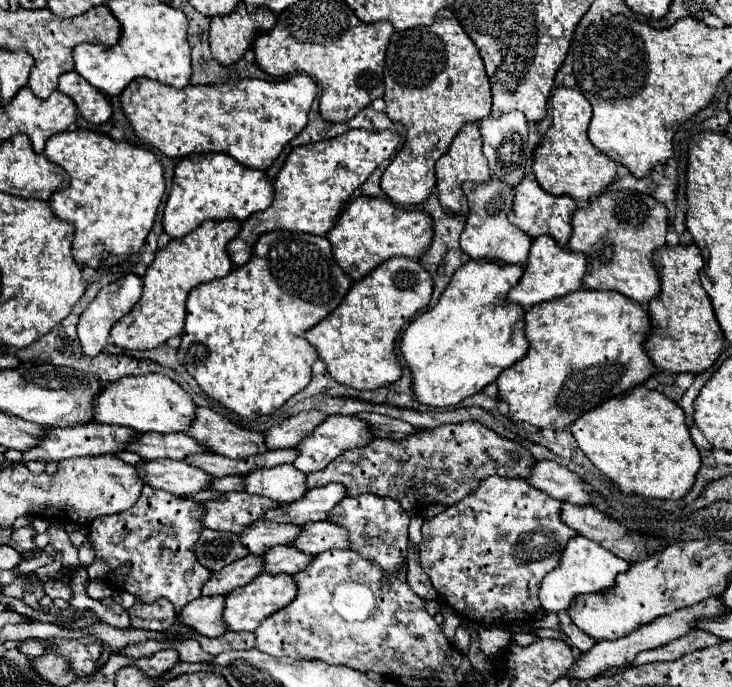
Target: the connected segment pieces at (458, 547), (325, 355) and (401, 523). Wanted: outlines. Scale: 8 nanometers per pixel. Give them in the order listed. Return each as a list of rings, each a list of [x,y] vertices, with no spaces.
[[[488,476],[480,486],[464,496],[462,502],[446,508],[434,518],[422,524],[422,544],[420,544],[420,566],[430,576],[434,590],[444,604],[464,616],[468,622],[500,626],[518,620],[530,620],[538,610],[538,584],[542,578],[558,564],[558,556],[566,546],[566,540],[574,536],[558,512],[560,500],[538,492],[522,478],[502,478]]]
[[[390,258],[368,276],[354,282],[348,290],[348,296],[338,304],[338,308],[306,332],[306,340],[318,350],[320,360],[326,364],[326,370],[338,384],[344,384],[356,390],[376,390],[400,378],[402,368],[398,366],[398,360],[394,354],[394,342],[402,332],[402,328],[406,326],[406,322],[410,322],[410,318],[416,312],[428,308],[430,296],[432,296],[432,280],[430,280],[430,274],[418,264],[418,260]]]
[[[362,494],[356,498],[346,496],[336,504],[336,508],[332,508],[332,512],[328,514],[328,520],[348,530],[350,550],[358,552],[372,564],[380,566],[386,576],[396,576],[400,570],[404,570],[406,556],[408,556],[410,516],[400,508],[398,502],[390,498],[380,498],[374,494]]]

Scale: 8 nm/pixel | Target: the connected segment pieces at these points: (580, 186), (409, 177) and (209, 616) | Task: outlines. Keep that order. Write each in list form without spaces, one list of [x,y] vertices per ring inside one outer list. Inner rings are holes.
[[[566,86],[552,90],[550,104],[554,122],[534,152],[532,172],[538,184],[554,196],[566,194],[574,200],[592,200],[616,180],[616,162],[604,156],[600,150],[596,150],[588,140],[592,106],[578,90]]]
[[[444,8],[430,26],[392,34],[386,50],[384,84],[386,114],[404,124],[406,144],[382,174],[380,186],[394,204],[416,206],[436,188],[434,164],[448,152],[460,128],[490,116],[490,80],[478,48],[460,28],[452,10]]]
[[[224,596],[196,598],[182,608],[178,618],[188,628],[204,636],[218,638],[226,632],[226,624],[222,624],[222,604],[224,604]]]

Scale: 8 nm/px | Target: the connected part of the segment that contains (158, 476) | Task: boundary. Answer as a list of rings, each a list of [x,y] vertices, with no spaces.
[[[148,460],[136,464],[136,472],[144,484],[166,490],[170,494],[196,494],[210,484],[212,476],[206,476],[200,468],[186,464],[184,460]]]

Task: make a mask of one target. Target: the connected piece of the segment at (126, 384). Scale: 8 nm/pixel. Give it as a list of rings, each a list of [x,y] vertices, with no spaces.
[[[146,374],[146,376],[126,376],[122,380],[102,386],[94,398],[94,422],[128,426],[136,432],[184,432],[194,418],[196,404],[192,398],[168,376]]]

